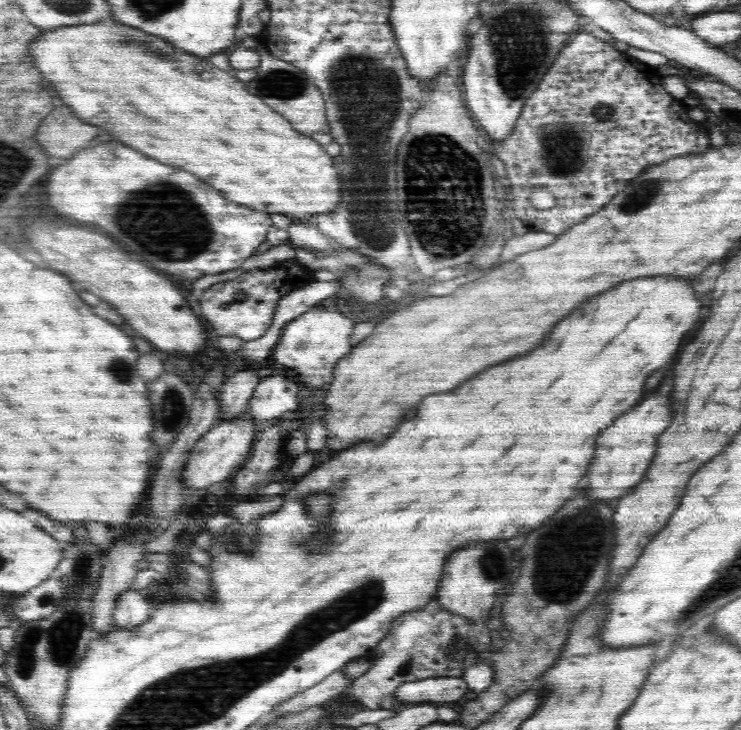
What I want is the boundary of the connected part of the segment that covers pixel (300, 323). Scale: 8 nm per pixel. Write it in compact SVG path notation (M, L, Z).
M324 308L307 310L283 326L282 336L274 347L271 365L287 370L289 374L306 384L306 388L324 386L330 382L330 368L334 368L334 360L350 352L352 332L354 332L354 322L342 316L340 312Z

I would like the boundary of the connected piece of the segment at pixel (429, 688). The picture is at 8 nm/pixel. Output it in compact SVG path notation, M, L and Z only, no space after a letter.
M434 677L405 682L393 694L402 706L426 702L454 702L469 690L463 677Z

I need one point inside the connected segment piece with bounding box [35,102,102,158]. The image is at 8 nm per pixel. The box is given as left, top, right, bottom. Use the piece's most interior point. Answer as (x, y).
(60, 133)

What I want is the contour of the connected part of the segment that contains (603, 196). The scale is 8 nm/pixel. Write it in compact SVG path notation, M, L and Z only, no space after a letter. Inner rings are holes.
M582 32L566 44L541 78L537 90L527 98L511 132L503 140L493 140L496 148L494 156L506 164L506 172L510 174L510 196L514 196L512 204L516 218L534 230L563 233L606 206L614 194L625 190L624 186L628 186L649 166L708 150L711 144L705 124L701 125L688 117L690 108L664 90L663 78L656 67L644 65L635 59L628 60L624 52L614 49L604 40L594 38L591 33ZM598 107L610 107L610 116L606 120L595 115ZM533 187L549 188L558 198L558 204L543 211L530 208L530 204L526 204L526 188L532 190Z

